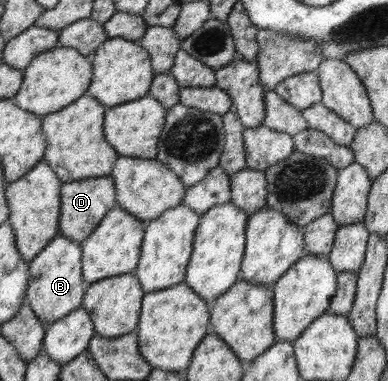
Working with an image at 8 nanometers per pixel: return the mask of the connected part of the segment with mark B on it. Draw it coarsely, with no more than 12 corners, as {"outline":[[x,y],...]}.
{"outline":[[58,234],[28,262],[27,301],[49,325],[81,308],[80,243]]}

